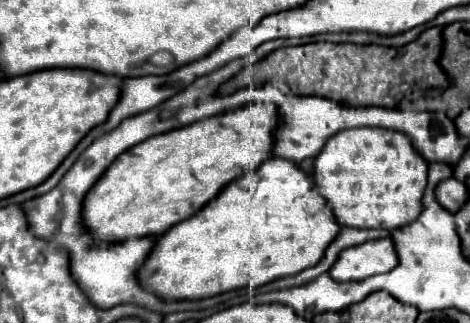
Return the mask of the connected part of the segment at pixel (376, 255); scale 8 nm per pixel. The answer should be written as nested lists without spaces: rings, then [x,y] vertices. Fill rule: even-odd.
[[[390,238],[368,240],[358,246],[350,246],[340,252],[328,274],[336,282],[360,282],[372,274],[384,274],[396,266],[396,252],[392,252]]]

